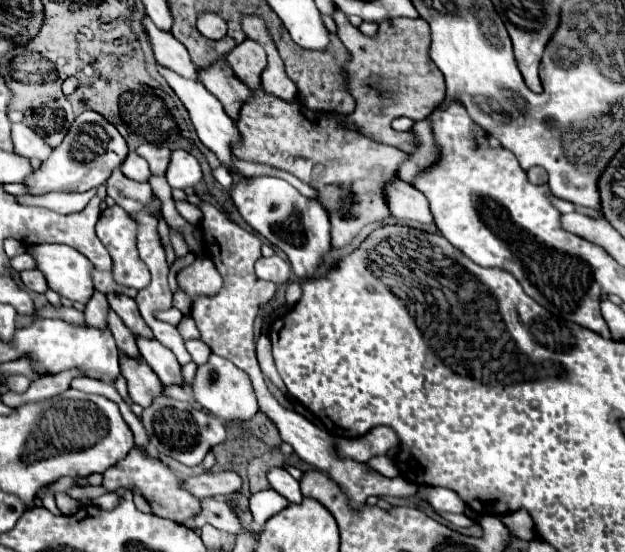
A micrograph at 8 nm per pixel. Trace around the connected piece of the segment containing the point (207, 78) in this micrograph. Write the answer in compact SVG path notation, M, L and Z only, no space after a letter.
M214 61L210 67L198 69L198 79L220 99L228 117L236 121L242 103L250 99L250 91L246 91L246 85L240 79L234 79L230 65L224 61Z

